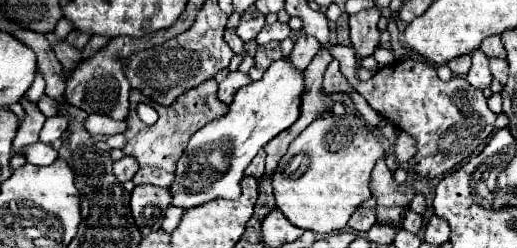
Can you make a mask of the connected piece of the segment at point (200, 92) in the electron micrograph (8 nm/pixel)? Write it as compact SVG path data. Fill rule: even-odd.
M211 78L187 92L183 92L183 96L179 96L171 106L159 106L155 102L149 102L157 114L159 120L153 126L147 126L139 120L137 116L137 104L147 104L147 96L143 92L131 90L131 108L129 108L129 116L127 116L127 124L129 130L125 132L127 138L127 146L125 146L125 156L133 156L139 162L139 172L137 172L137 180L133 180L137 186L139 184L155 184L155 186L169 186L175 178L175 168L177 168L177 160L179 156L185 152L187 148L187 140L205 124L209 124L211 120L217 120L219 116L225 116L227 106L219 102L217 98L217 82Z

